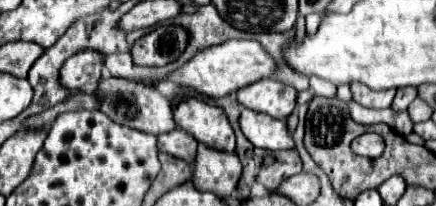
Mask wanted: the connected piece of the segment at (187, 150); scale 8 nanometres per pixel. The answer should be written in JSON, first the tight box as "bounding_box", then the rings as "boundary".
{"bounding_box":[158,128,198,164],"boundary":[[[174,128],[174,130],[158,136],[158,148],[162,152],[172,154],[180,160],[186,160],[188,164],[194,164],[196,146],[198,146],[198,142],[188,132],[184,132],[182,128]]]}

